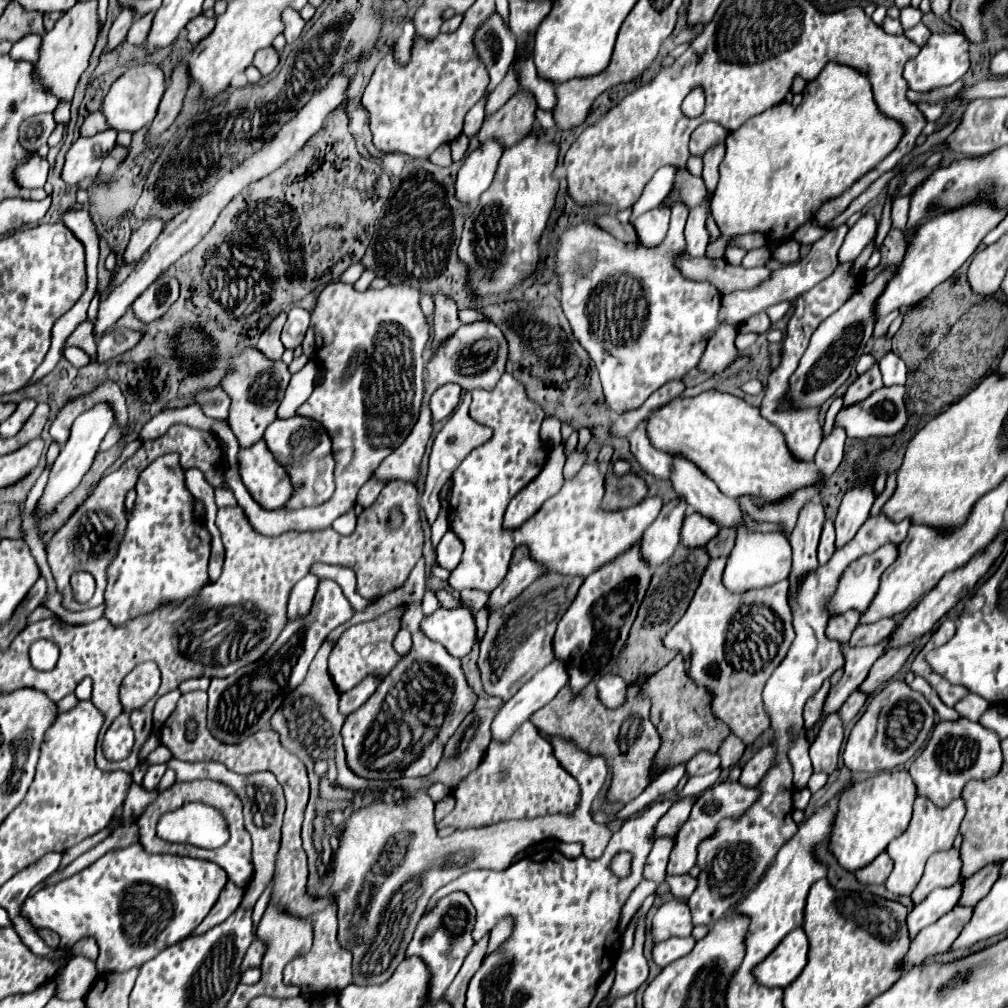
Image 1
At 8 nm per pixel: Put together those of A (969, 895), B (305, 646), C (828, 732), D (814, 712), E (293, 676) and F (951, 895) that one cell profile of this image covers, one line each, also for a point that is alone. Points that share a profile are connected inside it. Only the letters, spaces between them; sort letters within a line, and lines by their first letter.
A
B E
C
D
F

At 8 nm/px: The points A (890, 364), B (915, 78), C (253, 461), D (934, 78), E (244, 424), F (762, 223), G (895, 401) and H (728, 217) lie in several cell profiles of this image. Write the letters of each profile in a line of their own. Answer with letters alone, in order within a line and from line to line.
A
B D
C
E
F H
G

